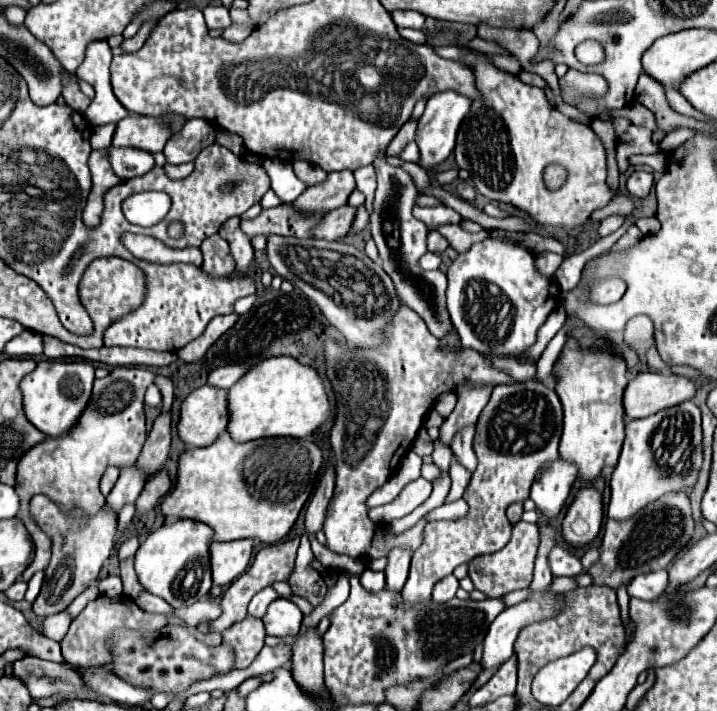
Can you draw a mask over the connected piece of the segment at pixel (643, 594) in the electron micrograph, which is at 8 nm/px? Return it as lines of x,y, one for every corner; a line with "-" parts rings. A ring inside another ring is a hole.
666,571
642,573
628,583
628,595
644,601
654,601
654,597
658,597
666,589
666,585
668,585

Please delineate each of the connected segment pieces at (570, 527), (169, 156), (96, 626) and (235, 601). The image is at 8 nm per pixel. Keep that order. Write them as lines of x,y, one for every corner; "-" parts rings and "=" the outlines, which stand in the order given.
584,487
566,511
562,537
570,547
584,549
598,535
602,525
602,495
594,487
=
190,119
176,135
172,135
166,141
166,163
180,165
190,163
196,159
196,155
216,143
216,129
202,121
202,119
=
100,595
98,599
90,601
84,607
84,611
72,621
70,631
60,641
62,655
64,655
66,663
70,663
70,665
82,665
82,667
86,667
86,665
106,665
106,635
114,627
150,627
150,631
152,631
154,627
164,627
166,621
168,621
166,615
146,613
132,599
128,601
126,597
120,597
120,599
114,601
106,595
=
298,537
288,539
288,541
280,541
274,543
270,547
264,547
256,553
254,563
238,577
232,584
224,591
220,607
222,607
222,615
216,621
210,621
210,632
222,633
226,627
230,627
232,623
236,623
238,619
244,619
247,615
247,607
252,599
254,593
276,583
276,581
288,581
292,569
294,569
294,561
296,561
296,551
298,551

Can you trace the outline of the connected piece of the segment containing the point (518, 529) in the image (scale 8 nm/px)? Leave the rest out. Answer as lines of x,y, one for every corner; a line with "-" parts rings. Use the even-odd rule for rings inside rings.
518,521
512,529
512,539
498,553
478,555
476,559
472,559
468,563
468,575
474,583
474,589
482,591
488,599
498,599
498,597
504,597
510,591
526,589
530,585
530,579
532,579
532,569
534,569
538,543
540,543
538,525

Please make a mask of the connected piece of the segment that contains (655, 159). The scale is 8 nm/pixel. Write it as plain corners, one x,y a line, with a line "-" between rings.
658,153
654,155
633,155
630,157
630,165
647,164
653,168
654,171
665,171
667,167
666,155

